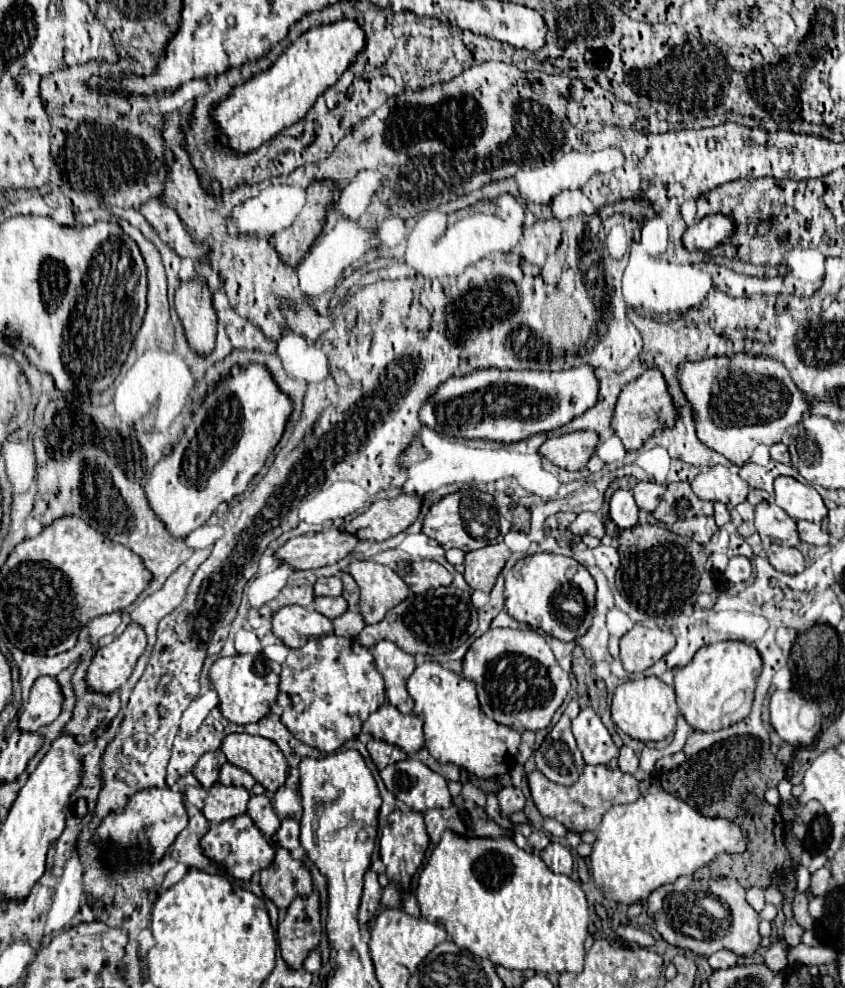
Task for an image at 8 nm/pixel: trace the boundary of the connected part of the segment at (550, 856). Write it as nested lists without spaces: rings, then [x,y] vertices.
[[[552,841],[544,851],[542,851],[542,861],[554,871],[554,873],[562,873],[562,875],[570,875],[572,873],[572,853],[570,849],[566,849],[564,845]]]

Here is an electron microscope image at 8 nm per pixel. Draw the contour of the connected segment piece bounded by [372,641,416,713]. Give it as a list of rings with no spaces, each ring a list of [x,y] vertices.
[[[380,641],[372,647],[372,655],[380,675],[386,681],[388,701],[402,713],[412,713],[412,699],[406,689],[406,681],[414,671],[414,655],[404,653],[392,641]]]

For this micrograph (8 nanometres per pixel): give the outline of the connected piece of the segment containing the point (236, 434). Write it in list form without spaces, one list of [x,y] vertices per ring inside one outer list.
[[[248,365],[240,373],[228,377],[220,389],[208,397],[202,407],[194,413],[196,439],[186,439],[174,447],[174,451],[162,457],[146,483],[146,501],[154,515],[164,523],[168,533],[176,539],[188,537],[192,531],[202,527],[218,509],[220,503],[228,503],[230,499],[244,493],[252,481],[252,477],[262,469],[266,457],[272,453],[276,443],[284,433],[286,419],[290,415],[290,399],[278,389],[272,375],[262,365]]]

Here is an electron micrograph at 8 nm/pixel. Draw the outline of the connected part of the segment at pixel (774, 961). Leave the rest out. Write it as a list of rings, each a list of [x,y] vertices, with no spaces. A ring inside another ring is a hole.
[[[774,941],[774,943],[768,947],[768,951],[766,951],[766,955],[764,955],[764,963],[766,963],[772,971],[782,971],[782,969],[788,965],[786,951],[784,951],[784,947],[782,947],[780,941]]]

